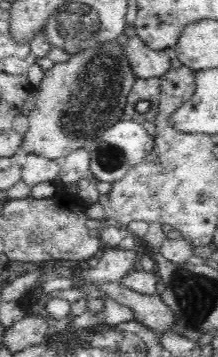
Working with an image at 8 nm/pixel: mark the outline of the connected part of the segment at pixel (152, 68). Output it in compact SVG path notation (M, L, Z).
M135 35L126 42L125 53L136 78L163 77L171 68L171 49L153 50Z

